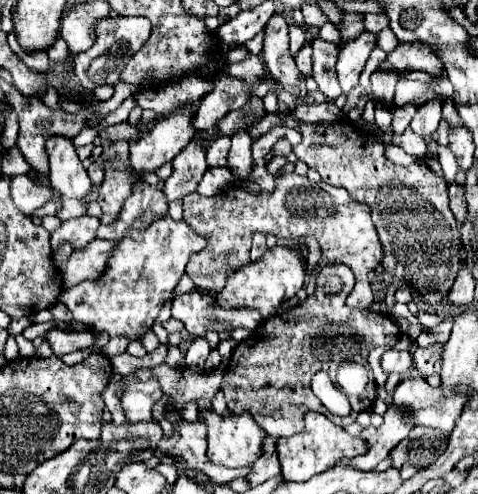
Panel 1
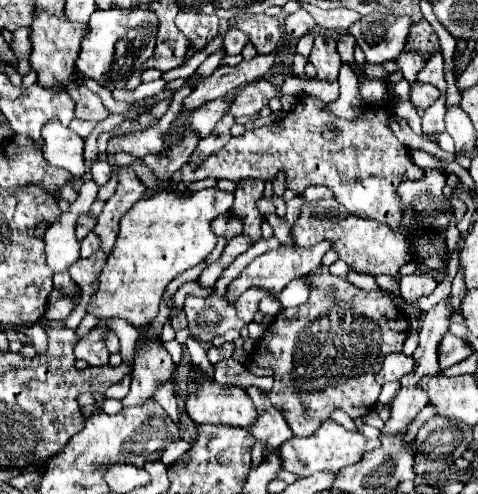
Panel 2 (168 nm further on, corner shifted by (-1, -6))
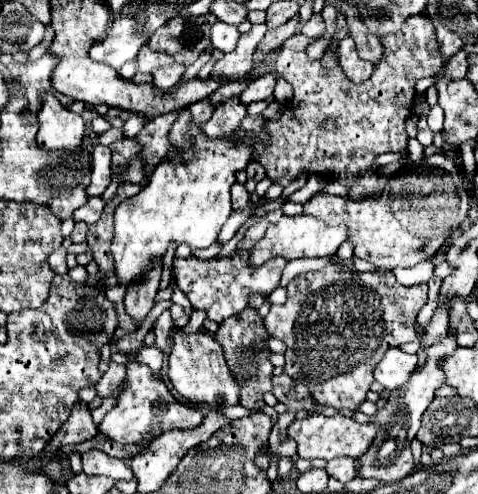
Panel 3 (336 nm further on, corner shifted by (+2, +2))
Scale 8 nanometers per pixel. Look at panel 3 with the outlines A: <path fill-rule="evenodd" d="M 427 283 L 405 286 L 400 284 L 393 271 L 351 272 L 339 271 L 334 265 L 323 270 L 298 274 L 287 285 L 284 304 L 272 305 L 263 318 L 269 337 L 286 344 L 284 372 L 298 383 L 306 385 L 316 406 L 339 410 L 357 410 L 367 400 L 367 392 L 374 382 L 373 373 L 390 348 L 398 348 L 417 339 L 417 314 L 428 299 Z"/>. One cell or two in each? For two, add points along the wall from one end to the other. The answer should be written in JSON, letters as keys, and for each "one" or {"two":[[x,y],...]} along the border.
{"A":"one"}

